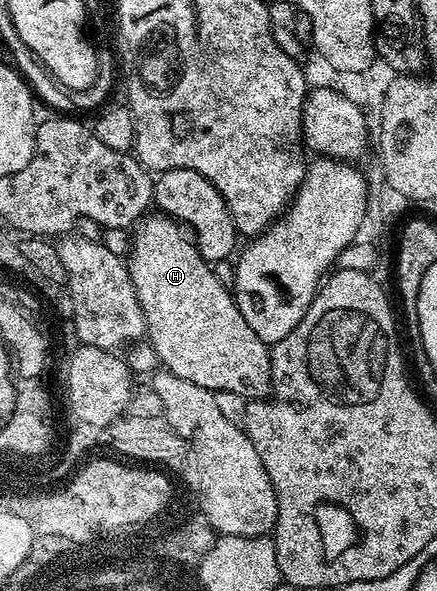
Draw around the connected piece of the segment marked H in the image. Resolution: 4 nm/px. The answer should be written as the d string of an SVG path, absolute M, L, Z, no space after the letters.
M150 213L133 228L126 269L130 274L140 309L144 313L148 341L156 349L159 364L165 370L193 381L209 391L240 393L246 398L265 399L271 394L271 348L244 321L233 294L216 277L213 266L198 252L198 244L185 223L171 219L165 213Z

